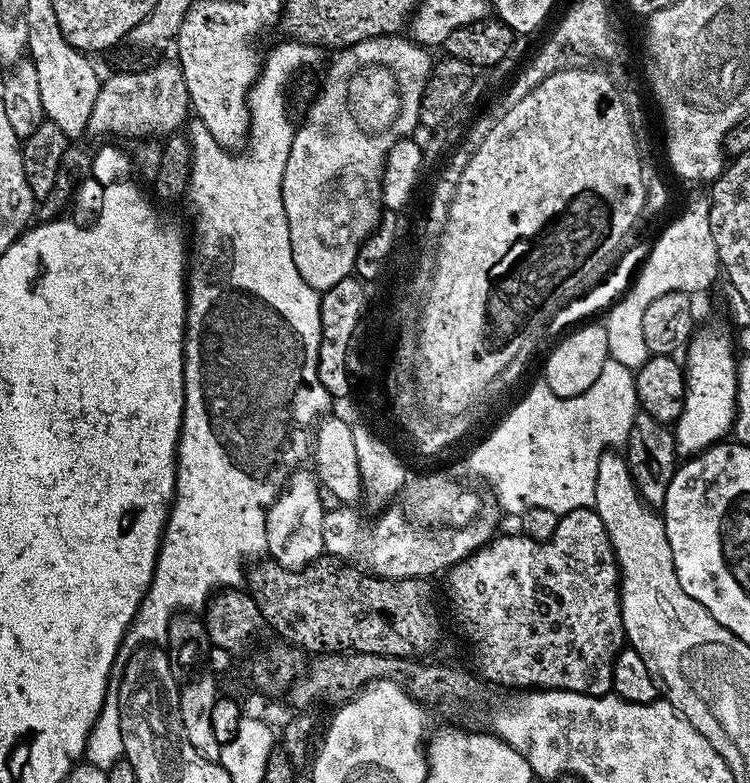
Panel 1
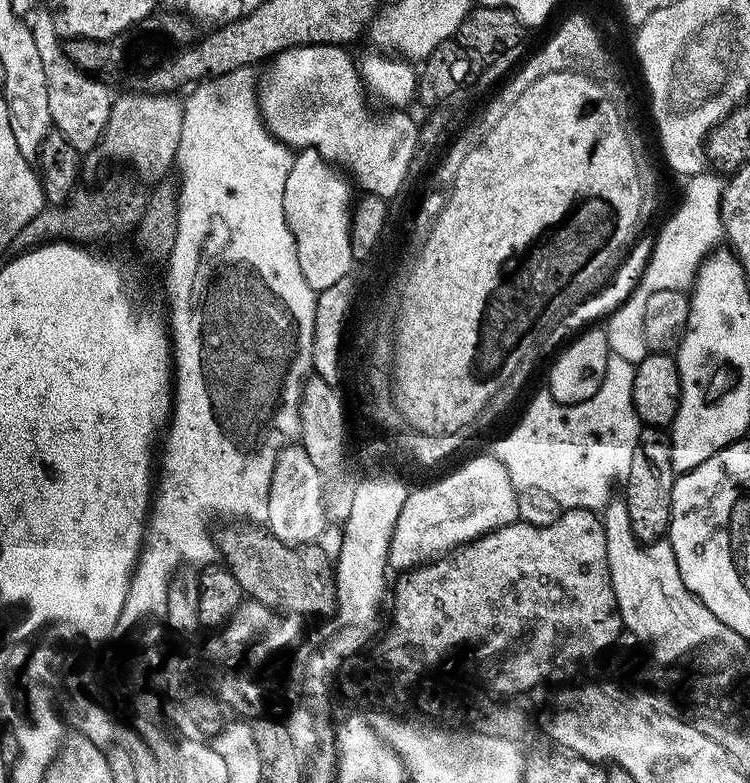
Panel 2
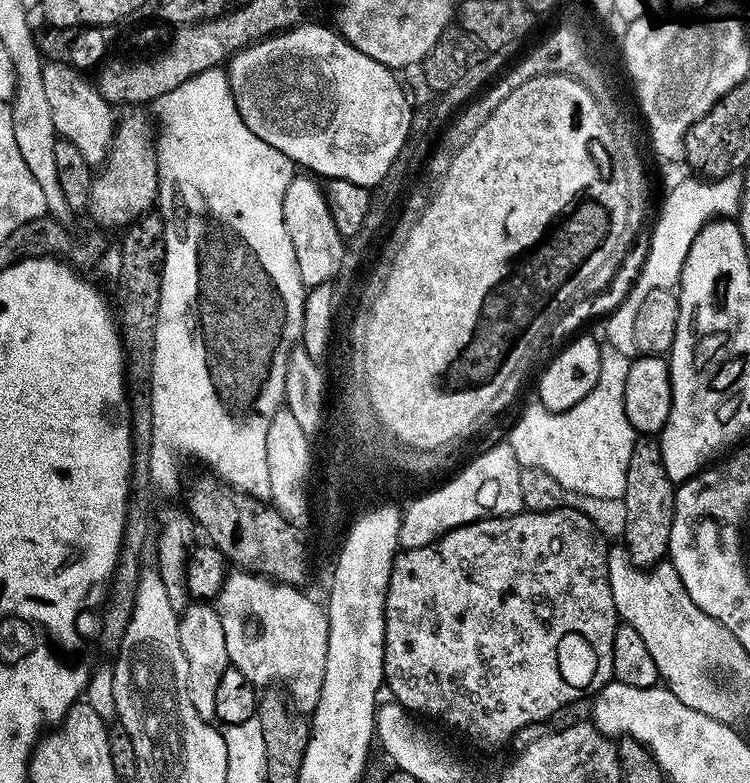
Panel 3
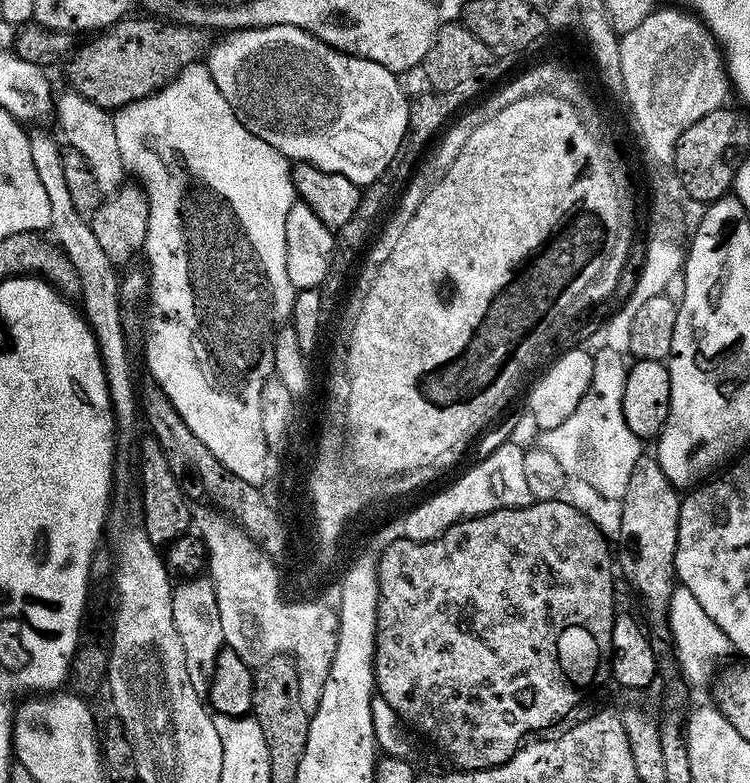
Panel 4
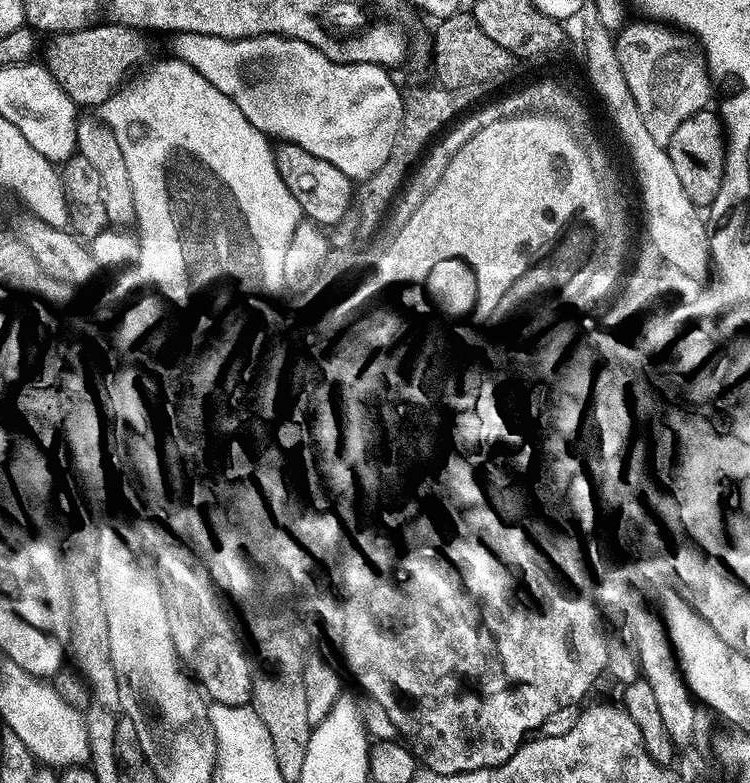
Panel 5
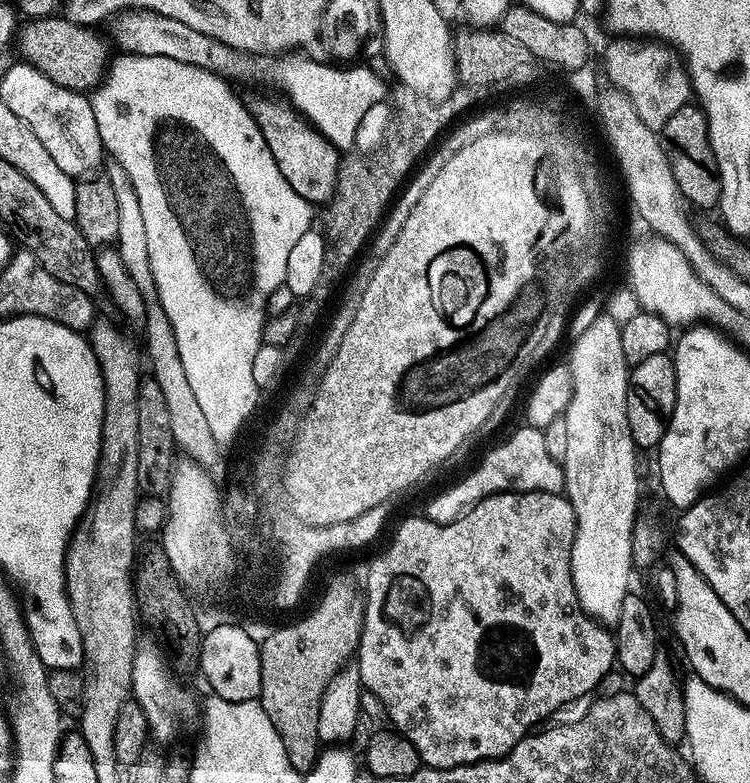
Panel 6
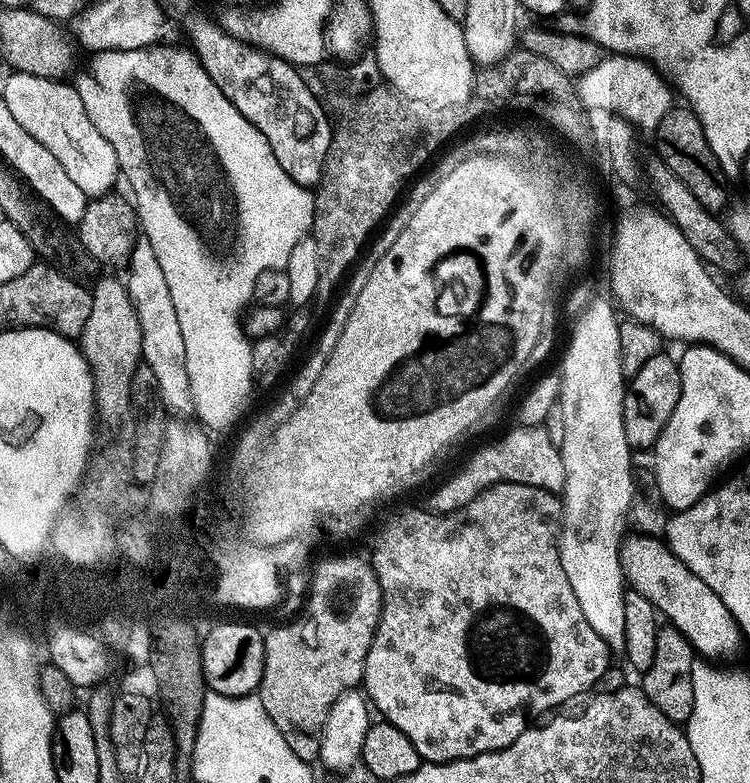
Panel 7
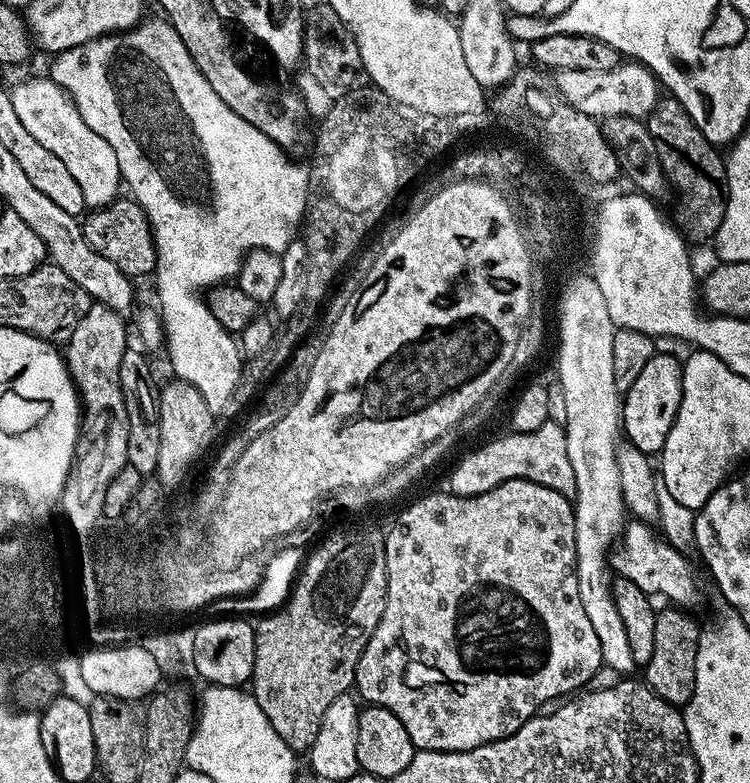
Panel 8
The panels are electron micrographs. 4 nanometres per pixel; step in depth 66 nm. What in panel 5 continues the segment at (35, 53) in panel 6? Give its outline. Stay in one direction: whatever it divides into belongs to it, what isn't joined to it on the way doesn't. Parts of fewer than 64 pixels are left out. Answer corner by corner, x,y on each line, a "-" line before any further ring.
93,23
86,28
79,28
73,32
58,32
51,37
48,45
43,45
44,57
42,63
48,72
58,82
58,86
73,100
81,109
99,109
101,104
106,103
119,88
124,87
126,81
133,75
132,68
139,69
145,63
148,56
148,40
143,31
139,28
130,28
127,24

